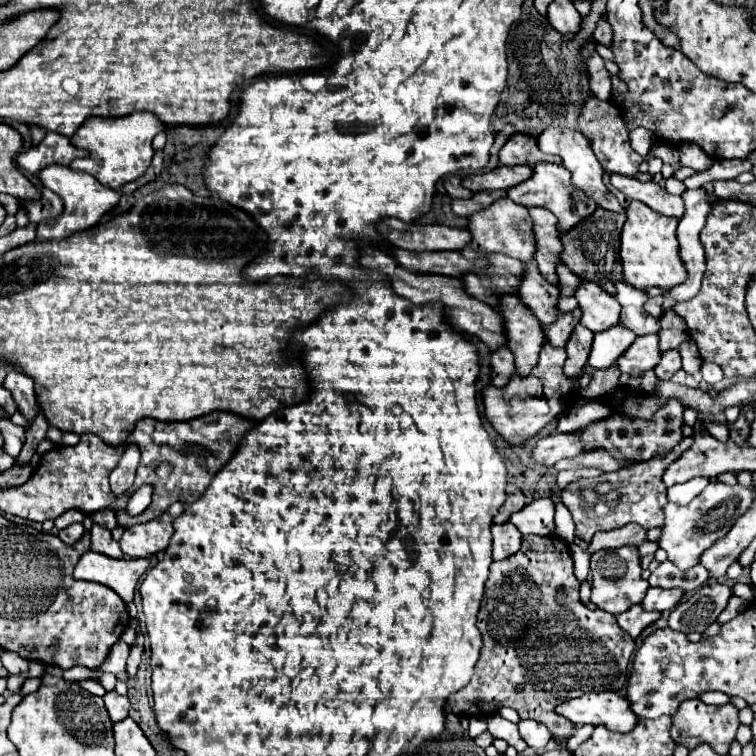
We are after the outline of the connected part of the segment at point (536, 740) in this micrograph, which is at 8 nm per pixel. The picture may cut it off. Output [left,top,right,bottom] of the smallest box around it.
[517,720,551,750]

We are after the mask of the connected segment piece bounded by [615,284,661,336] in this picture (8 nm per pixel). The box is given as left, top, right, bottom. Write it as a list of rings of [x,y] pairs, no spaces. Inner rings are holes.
[[[617,284],[616,299],[623,310],[621,310],[621,324],[633,330],[637,336],[645,334],[657,334],[661,330],[659,318],[649,316],[643,310],[643,304],[647,300],[647,294],[643,290],[638,290],[631,284]]]

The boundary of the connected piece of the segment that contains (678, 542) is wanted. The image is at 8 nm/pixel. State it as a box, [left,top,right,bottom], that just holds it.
[657,482,753,570]

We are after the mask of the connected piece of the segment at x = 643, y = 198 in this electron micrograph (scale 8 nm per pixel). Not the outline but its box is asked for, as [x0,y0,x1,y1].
[611,174,683,218]

